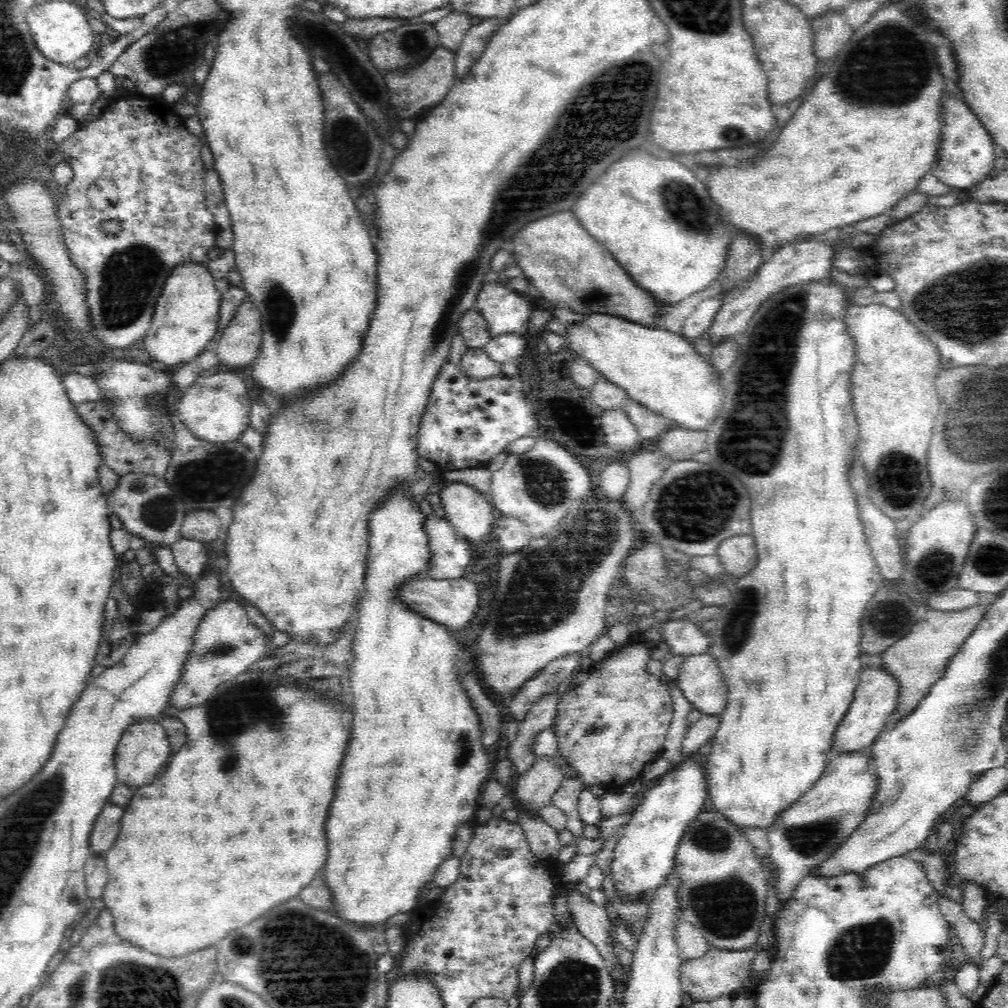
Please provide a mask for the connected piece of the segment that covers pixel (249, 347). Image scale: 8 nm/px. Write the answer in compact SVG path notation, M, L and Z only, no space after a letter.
M250 299L244 300L222 331L215 351L219 360L232 368L248 366L261 351L262 323L260 309Z

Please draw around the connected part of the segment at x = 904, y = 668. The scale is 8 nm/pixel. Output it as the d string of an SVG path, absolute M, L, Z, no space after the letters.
M985 598L976 606L964 610L926 610L924 620L918 621L910 633L880 654L883 668L899 682L897 707L890 716L891 719L914 712L914 706L918 706L918 702L928 694L934 682L942 678L950 659L962 648L970 633L981 624L990 605L991 600Z

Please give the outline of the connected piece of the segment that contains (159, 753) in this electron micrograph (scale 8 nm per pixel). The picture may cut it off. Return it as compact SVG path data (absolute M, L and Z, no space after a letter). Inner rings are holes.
M156 719L136 721L125 728L116 747L114 763L117 782L134 788L150 784L156 778L156 772L170 758L170 743L164 725Z

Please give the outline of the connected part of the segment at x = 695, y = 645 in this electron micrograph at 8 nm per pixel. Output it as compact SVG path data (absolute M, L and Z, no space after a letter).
M688 619L667 621L661 631L673 655L683 655L686 658L706 653L712 644L712 636L705 634L698 624Z

